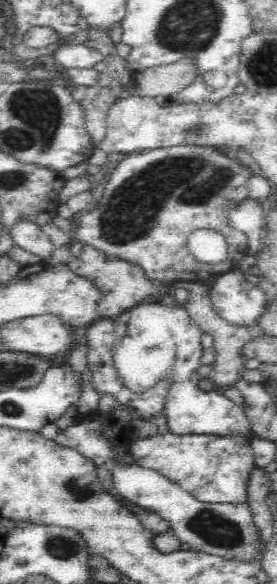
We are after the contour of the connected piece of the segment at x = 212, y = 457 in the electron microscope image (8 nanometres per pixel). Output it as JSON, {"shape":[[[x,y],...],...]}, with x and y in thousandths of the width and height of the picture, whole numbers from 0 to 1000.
{"shape":[[[596,740],[545,750],[480,752],[469,777],[487,795],[570,808],[718,860],[863,866],[892,856],[903,812],[924,800],[903,752],[906,747],[870,740],[686,747]]]}

